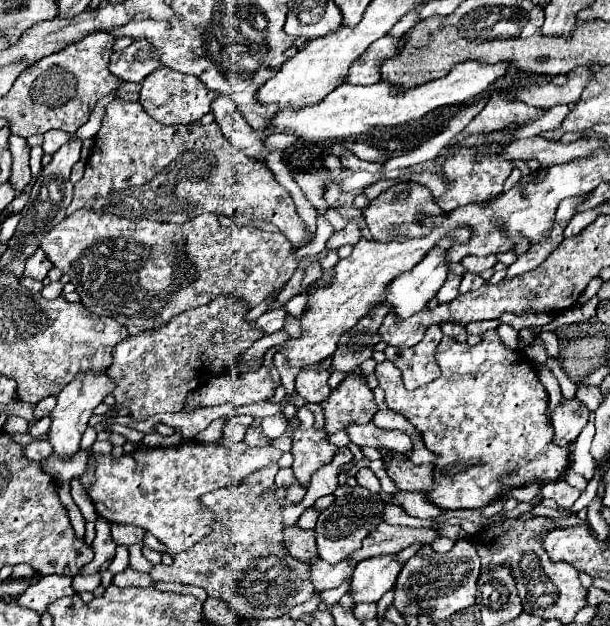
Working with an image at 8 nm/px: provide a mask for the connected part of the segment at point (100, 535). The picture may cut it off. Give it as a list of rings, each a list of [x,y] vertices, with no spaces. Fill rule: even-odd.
[[[100,516],[95,521],[96,536],[92,543],[94,559],[84,569],[80,569],[80,575],[96,575],[100,571],[100,565],[114,557],[116,543],[112,539],[110,528],[111,524]]]

